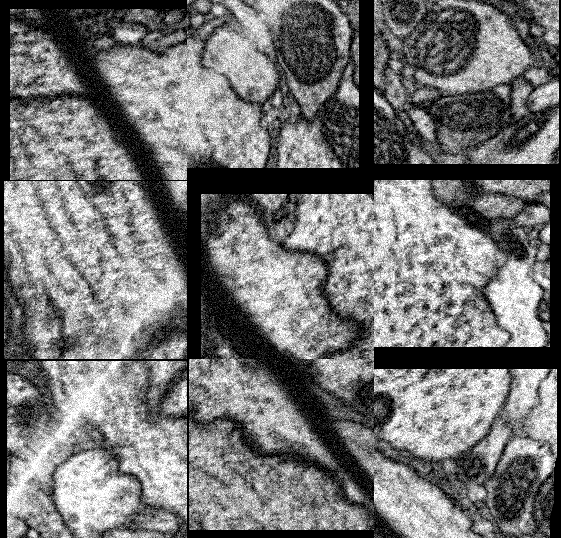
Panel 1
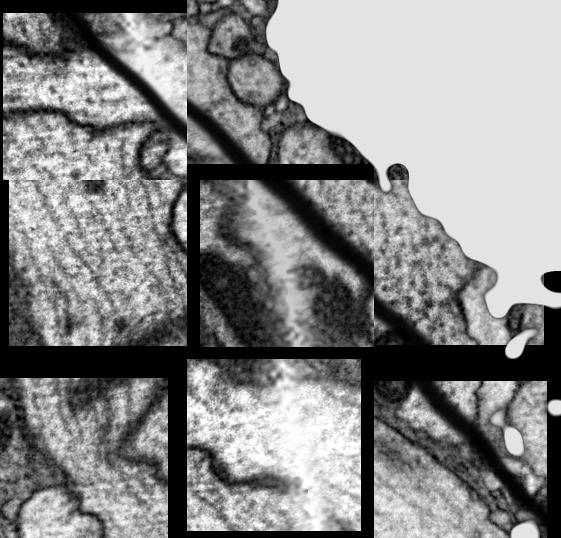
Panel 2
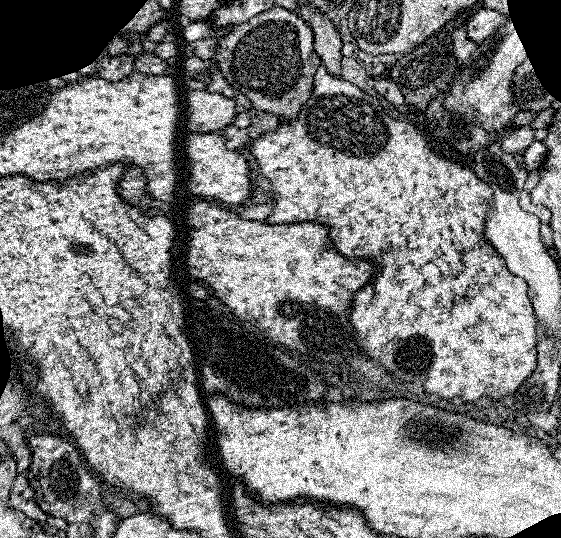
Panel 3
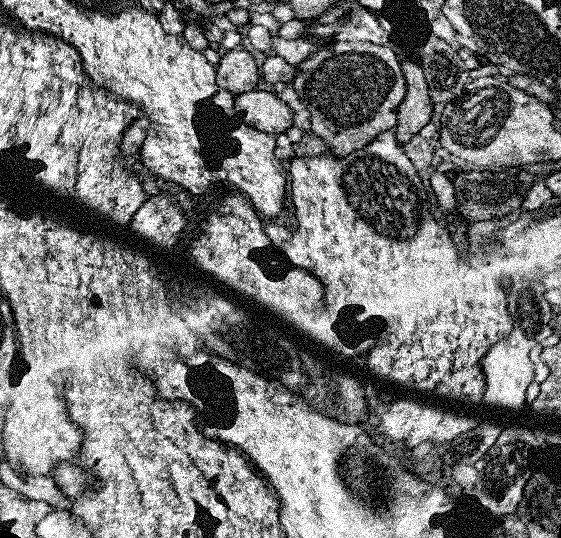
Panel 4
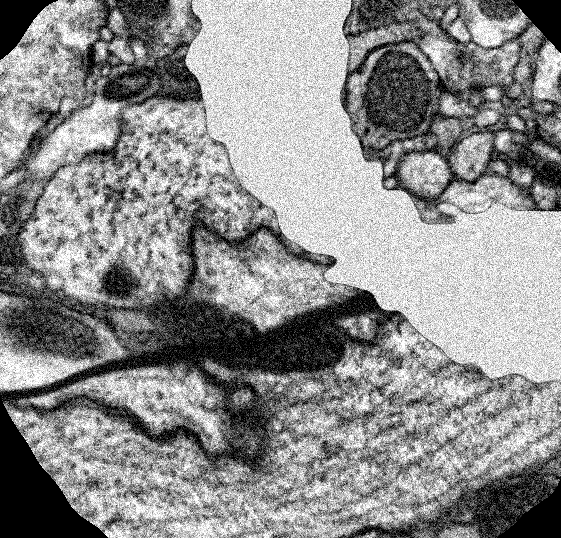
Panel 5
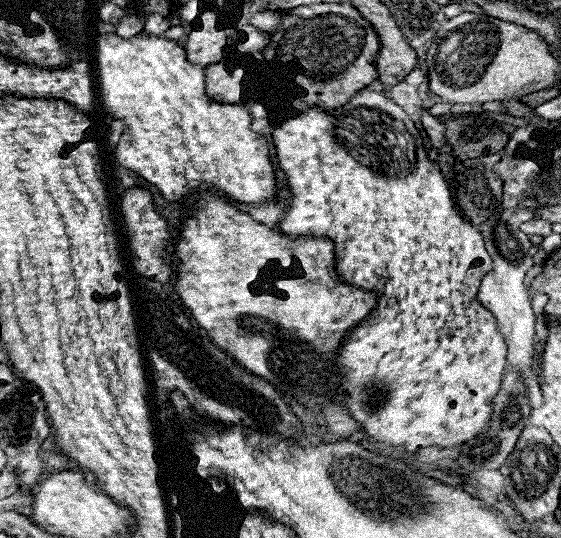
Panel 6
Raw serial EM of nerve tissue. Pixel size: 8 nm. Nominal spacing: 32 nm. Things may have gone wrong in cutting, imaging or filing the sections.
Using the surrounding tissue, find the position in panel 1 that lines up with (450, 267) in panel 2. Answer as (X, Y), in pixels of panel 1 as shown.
(468, 266)

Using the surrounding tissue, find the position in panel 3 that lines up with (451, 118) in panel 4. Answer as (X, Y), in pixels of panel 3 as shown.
(357, 24)

